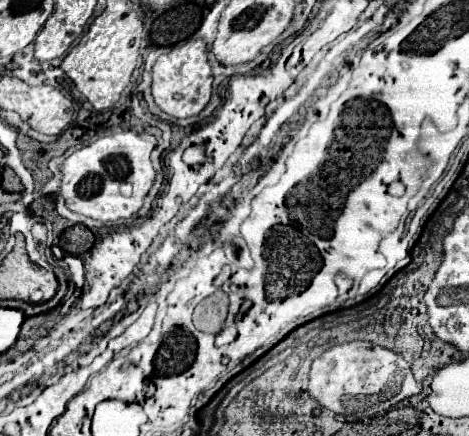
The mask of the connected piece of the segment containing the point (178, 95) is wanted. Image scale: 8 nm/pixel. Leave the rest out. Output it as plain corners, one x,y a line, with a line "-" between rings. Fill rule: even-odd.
189,38
178,42
169,54
157,58
153,66
153,98
155,104
169,116
189,118
197,116
211,98
213,74
207,60
207,46
203,40

